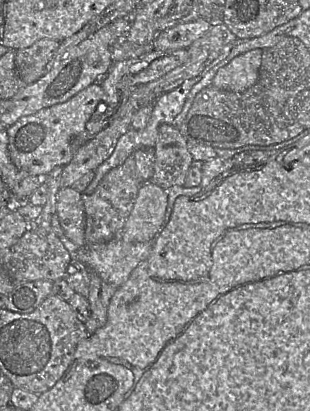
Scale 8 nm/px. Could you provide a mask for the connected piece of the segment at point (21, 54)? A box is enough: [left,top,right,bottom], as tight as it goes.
[16,39,59,84]

